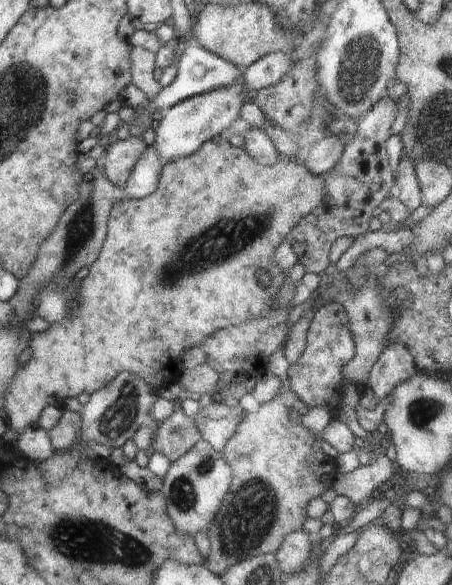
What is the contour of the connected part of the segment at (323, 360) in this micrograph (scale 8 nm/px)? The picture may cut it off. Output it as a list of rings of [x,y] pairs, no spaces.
[[[327,301],[310,321],[305,350],[301,358],[290,365],[286,376],[291,381],[292,393],[310,408],[319,403],[319,391],[311,389],[325,389],[325,383],[331,383],[331,379],[341,380],[342,368],[354,357],[354,342],[349,325],[346,310],[338,301]]]

